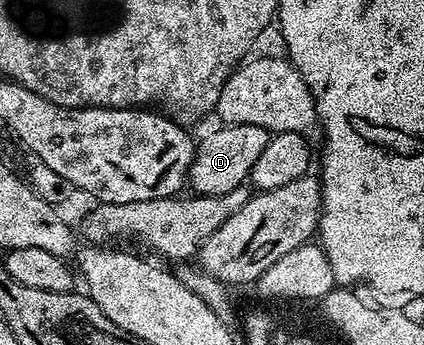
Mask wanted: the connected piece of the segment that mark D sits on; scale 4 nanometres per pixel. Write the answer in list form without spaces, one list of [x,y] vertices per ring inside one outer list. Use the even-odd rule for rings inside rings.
[[[234,124],[232,126],[217,126],[217,131],[212,131],[204,140],[197,142],[192,156],[192,170],[190,172],[190,187],[192,183],[193,192],[196,195],[225,195],[236,187],[241,186],[251,176],[254,161],[262,155],[262,149],[270,141],[270,133],[264,128],[254,125]]]

